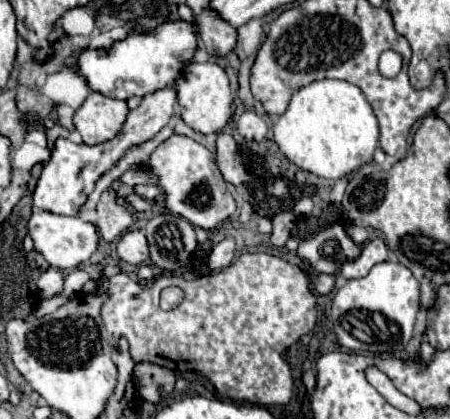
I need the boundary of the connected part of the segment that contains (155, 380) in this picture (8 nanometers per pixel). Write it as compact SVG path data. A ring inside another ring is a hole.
M136 363L134 373L142 385L140 397L150 403L160 403L160 397L172 393L176 383L173 371L154 363Z

